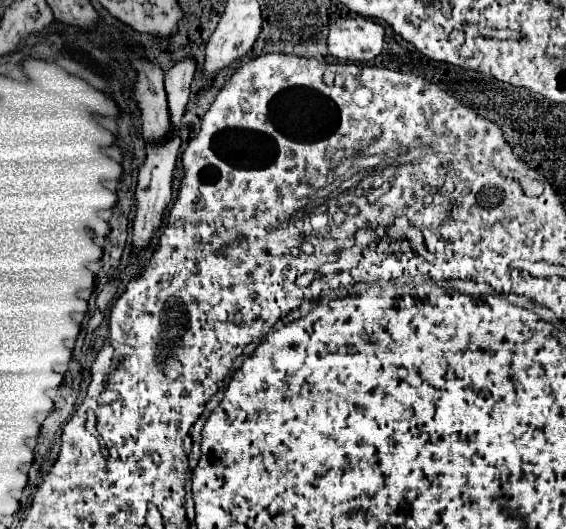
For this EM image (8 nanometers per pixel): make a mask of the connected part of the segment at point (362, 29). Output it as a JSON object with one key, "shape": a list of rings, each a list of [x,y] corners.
{"shape":[[[346,18],[330,26],[328,50],[344,62],[368,62],[382,52],[384,28],[368,18]]]}

